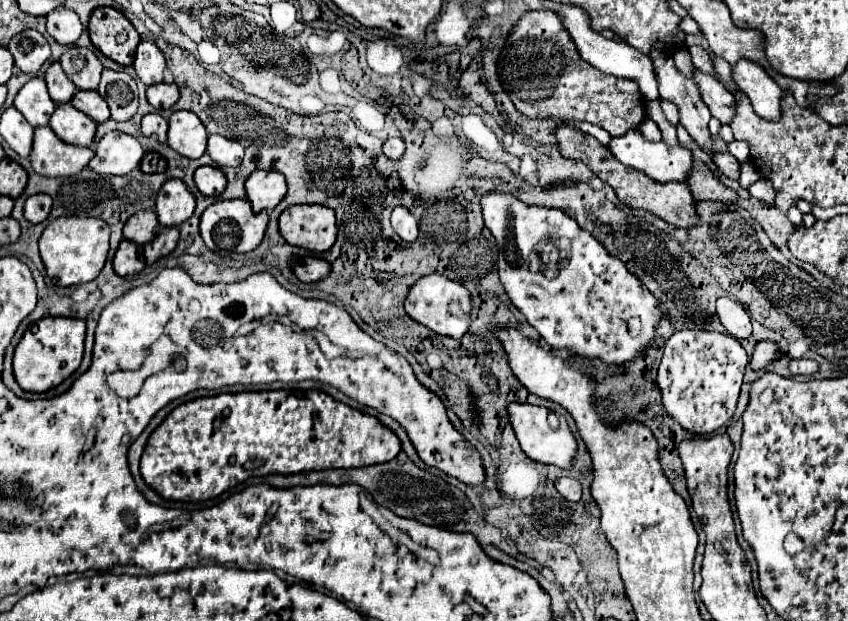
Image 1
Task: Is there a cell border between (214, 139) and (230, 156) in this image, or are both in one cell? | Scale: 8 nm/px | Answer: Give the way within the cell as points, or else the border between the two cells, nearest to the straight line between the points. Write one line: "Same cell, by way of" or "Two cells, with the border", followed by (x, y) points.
Same cell, by way of (224, 147)

